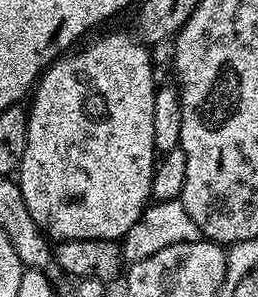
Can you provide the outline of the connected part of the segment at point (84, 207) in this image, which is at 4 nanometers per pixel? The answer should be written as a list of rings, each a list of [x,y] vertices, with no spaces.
[[[108,34],[85,50],[65,53],[40,75],[31,91],[26,148],[18,181],[30,216],[34,216],[49,239],[123,236],[152,198],[152,173],[158,161],[154,144],[154,96],[158,81],[152,75],[149,47],[132,38]]]

